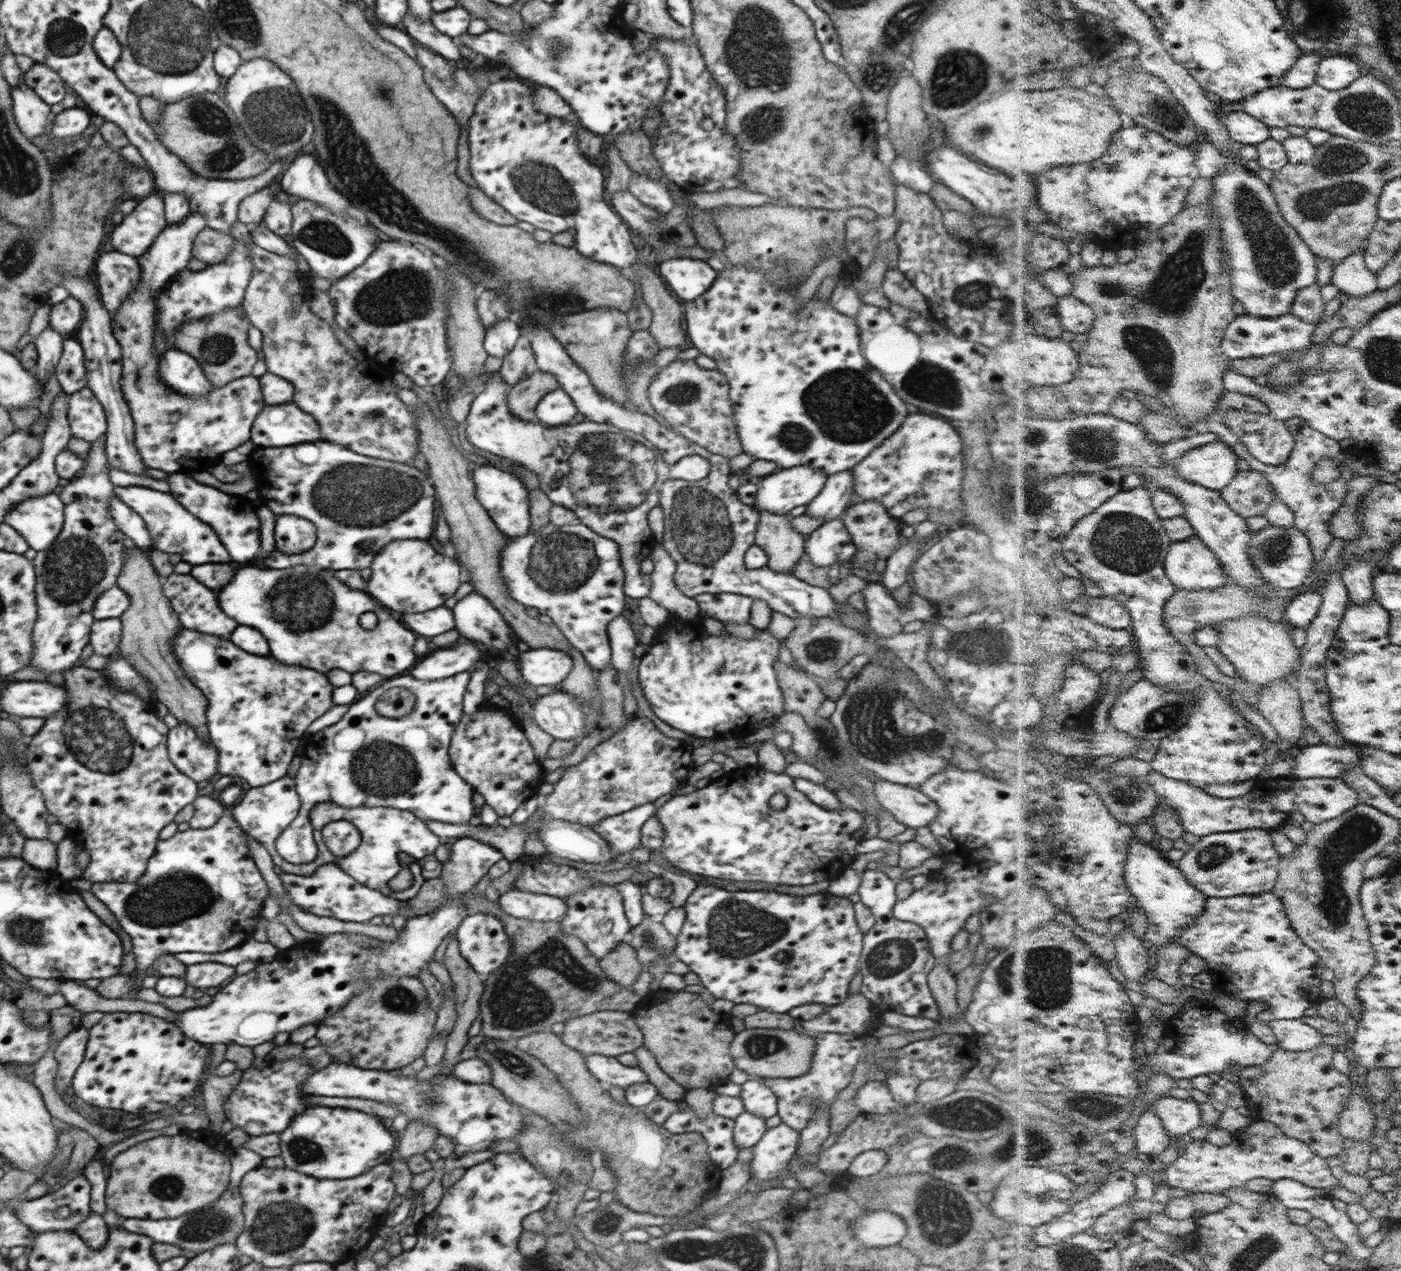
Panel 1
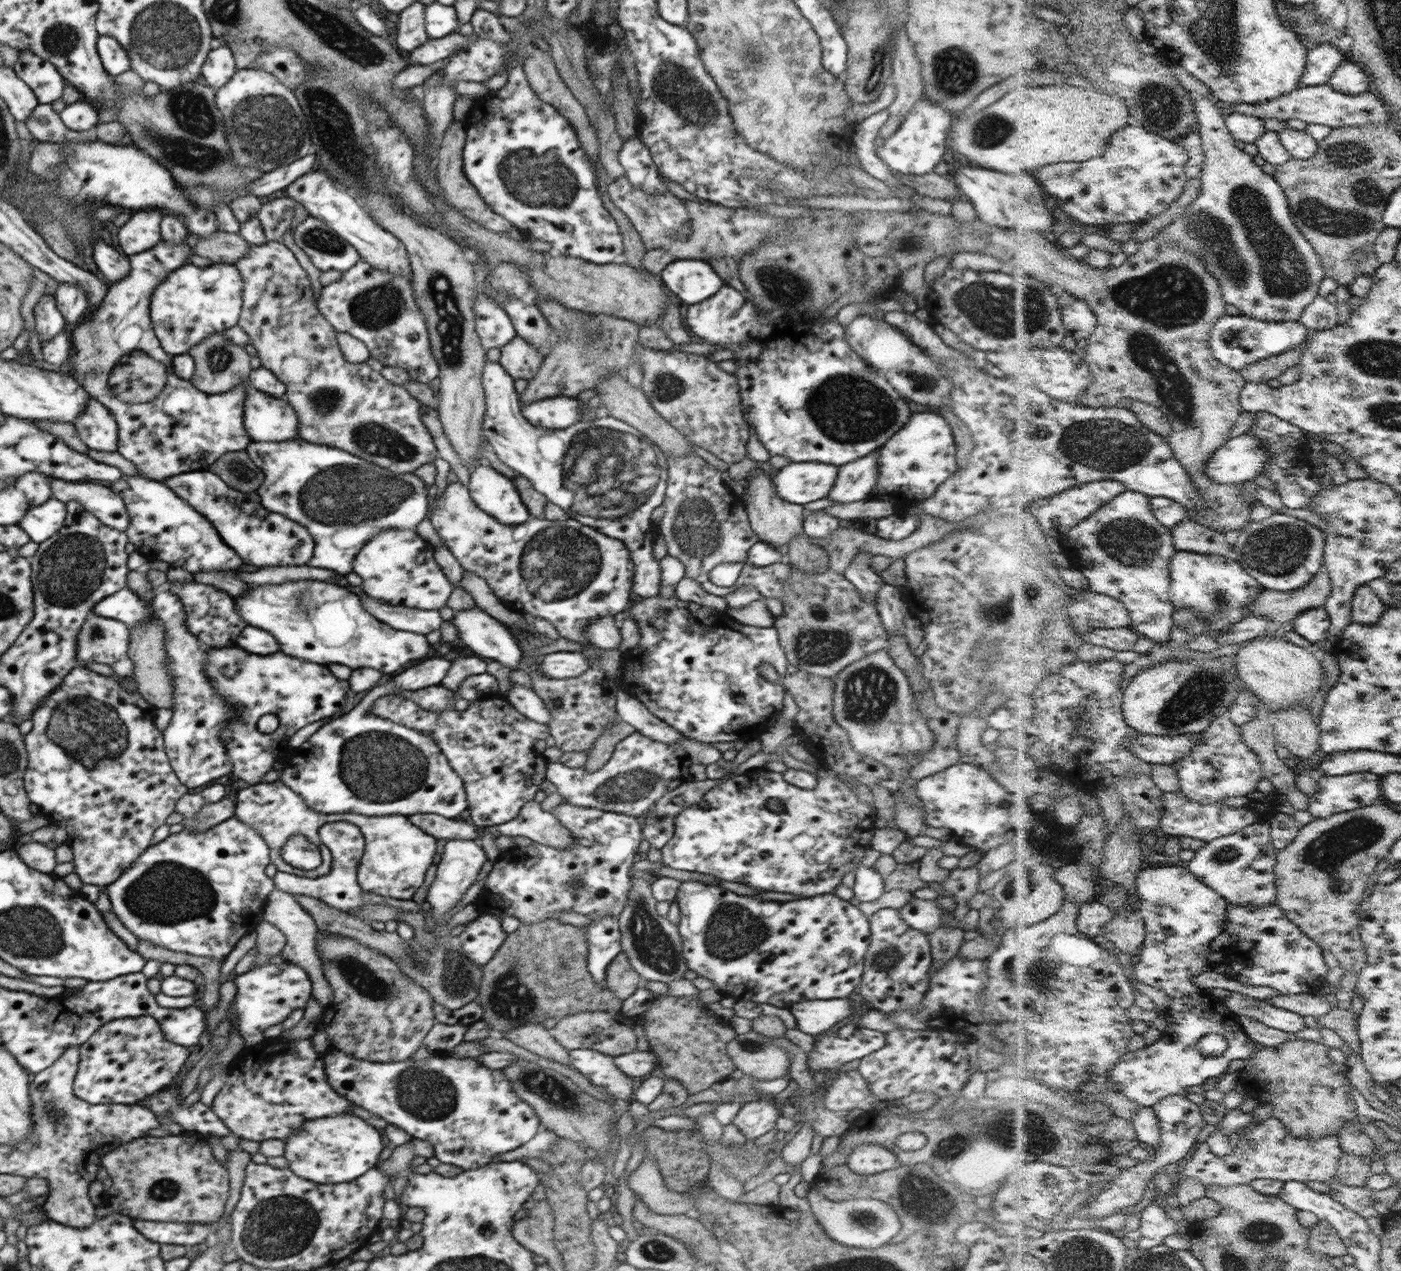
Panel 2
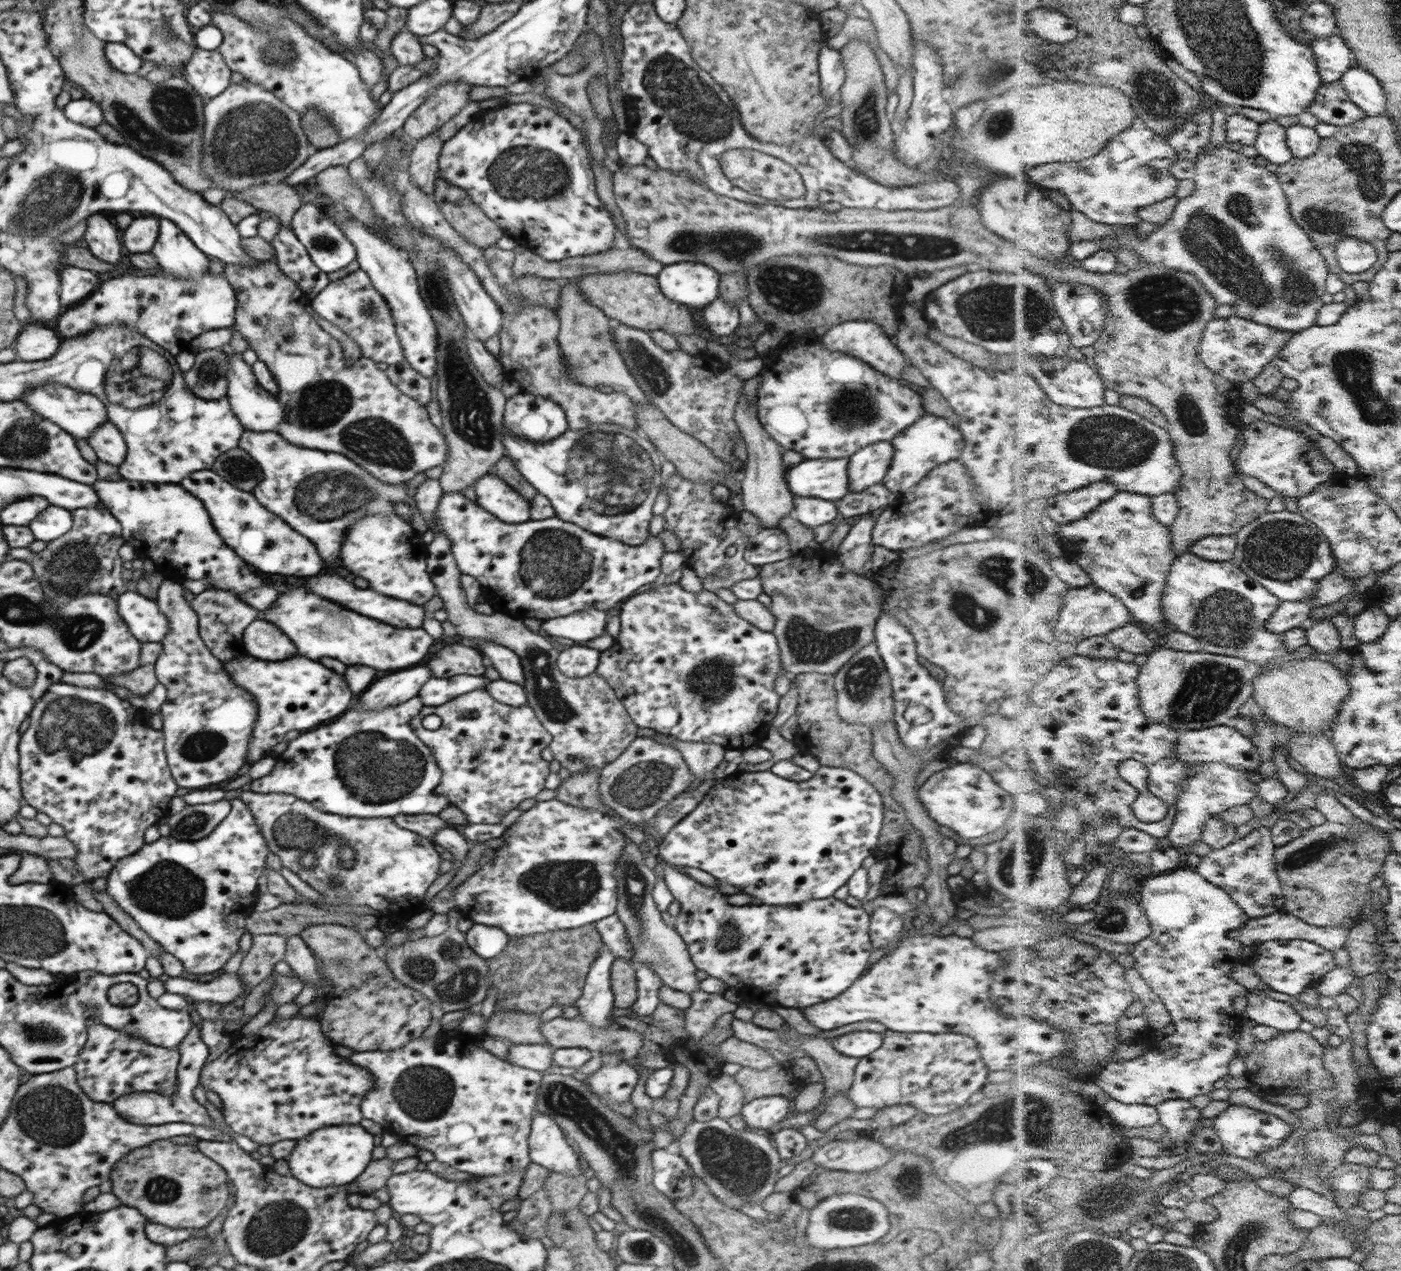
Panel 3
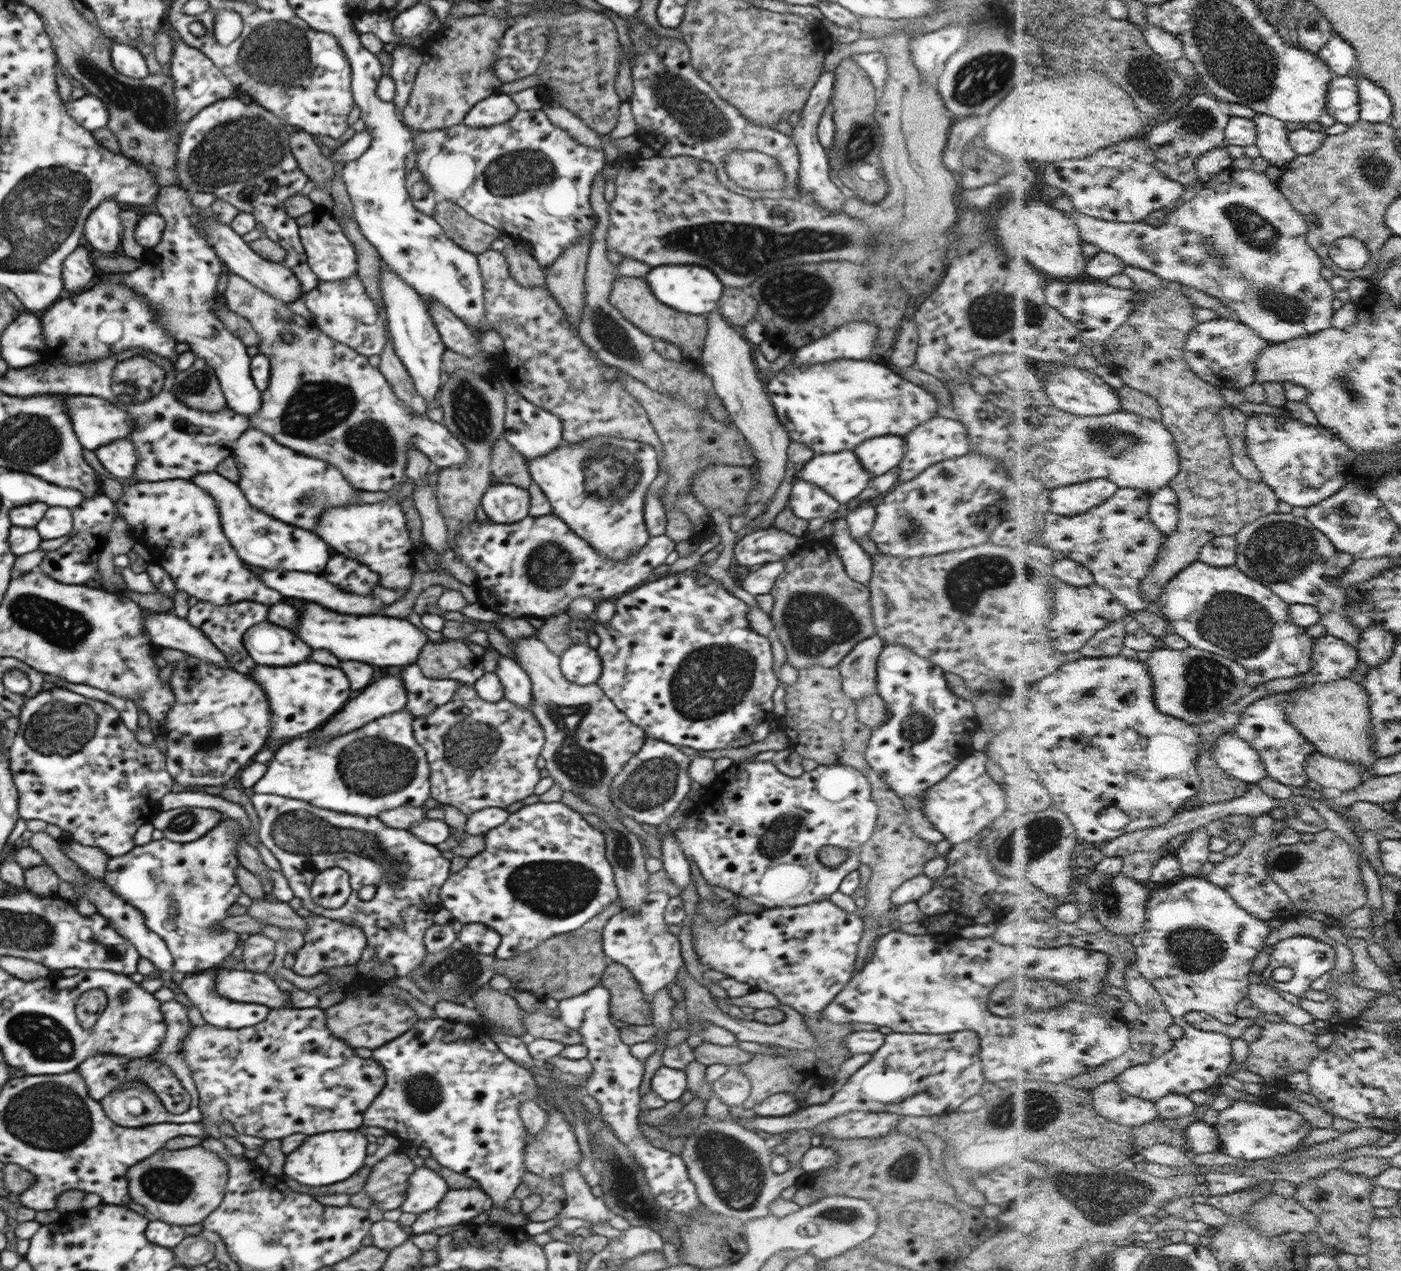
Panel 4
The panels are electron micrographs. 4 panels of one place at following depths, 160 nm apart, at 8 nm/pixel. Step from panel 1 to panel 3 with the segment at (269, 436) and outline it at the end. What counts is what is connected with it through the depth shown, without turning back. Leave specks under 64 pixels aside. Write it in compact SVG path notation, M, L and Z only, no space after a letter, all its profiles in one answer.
M226 345L220 347L229 356L229 369L226 371L227 399L229 400L231 409L244 425L245 430L253 430L254 432L276 432L277 426L281 424L282 419L286 416L283 405L278 402L276 395L264 390L254 376L251 366L243 359L241 353L232 350Z

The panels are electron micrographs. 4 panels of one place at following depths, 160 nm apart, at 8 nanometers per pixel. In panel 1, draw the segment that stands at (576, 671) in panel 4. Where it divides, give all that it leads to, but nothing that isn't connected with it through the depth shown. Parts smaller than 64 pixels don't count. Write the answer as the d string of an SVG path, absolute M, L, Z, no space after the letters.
M521 647L513 660L523 680L532 686L560 686L573 668L569 654L550 648Z

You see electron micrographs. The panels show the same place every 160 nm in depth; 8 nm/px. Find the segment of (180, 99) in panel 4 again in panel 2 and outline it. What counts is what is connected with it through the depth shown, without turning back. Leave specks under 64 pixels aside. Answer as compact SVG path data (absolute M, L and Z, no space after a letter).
M226 44L208 53L206 60L202 63L202 82L217 91L224 86L237 71L236 61L232 51Z

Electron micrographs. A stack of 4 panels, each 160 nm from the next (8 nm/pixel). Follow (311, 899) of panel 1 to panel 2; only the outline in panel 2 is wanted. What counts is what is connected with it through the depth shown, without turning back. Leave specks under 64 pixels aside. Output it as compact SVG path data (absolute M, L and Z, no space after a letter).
M342 820L321 826L319 838L331 850L332 861L329 873L311 880L303 875L278 871L273 877L275 888L293 895L299 894L317 898L342 912L356 912L355 910L359 906L365 905L364 890L357 883L357 868L364 853L365 838L355 824L348 824Z

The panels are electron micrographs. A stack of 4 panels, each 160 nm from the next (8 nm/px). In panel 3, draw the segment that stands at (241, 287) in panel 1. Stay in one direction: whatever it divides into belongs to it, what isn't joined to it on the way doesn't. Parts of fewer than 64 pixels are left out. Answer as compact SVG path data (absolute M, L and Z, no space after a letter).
M207 272L202 276L193 276L193 278L174 278L173 276L148 275L136 276L125 274L123 277L112 277L101 281L100 286L90 298L86 299L78 306L65 309L56 319L57 334L62 338L79 336L86 334L89 330L94 330L99 326L107 324L122 324L133 328L148 340L159 344L164 350L167 350L172 356L177 356L182 351L187 350L189 341L195 336L216 330L219 328L229 328L235 324L235 311L238 306L238 298L234 293L234 287L226 280L223 274L214 274Z

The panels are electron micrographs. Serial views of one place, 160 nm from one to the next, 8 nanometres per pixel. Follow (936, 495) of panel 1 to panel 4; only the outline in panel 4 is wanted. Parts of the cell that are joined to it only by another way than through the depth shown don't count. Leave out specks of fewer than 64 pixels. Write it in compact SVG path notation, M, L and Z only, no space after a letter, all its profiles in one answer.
M935 416L930 422L924 422L922 426L911 430L904 438L904 444L905 453L899 464L898 483L918 476L923 470L937 462L961 457L971 452L965 424L962 424L958 419L953 420L940 416Z

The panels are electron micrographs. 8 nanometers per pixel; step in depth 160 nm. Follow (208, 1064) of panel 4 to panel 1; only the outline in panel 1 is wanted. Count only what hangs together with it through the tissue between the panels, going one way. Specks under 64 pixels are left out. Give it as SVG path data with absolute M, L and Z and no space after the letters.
M300 1057L278 1061L274 1066L269 1063L261 1070L254 1066L247 1068L240 1082L224 1101L226 1119L234 1125L234 1129L241 1128L249 1136L284 1132L296 1115L316 1106L304 1102L307 1094L301 1089L305 1080L314 1072L313 1066Z

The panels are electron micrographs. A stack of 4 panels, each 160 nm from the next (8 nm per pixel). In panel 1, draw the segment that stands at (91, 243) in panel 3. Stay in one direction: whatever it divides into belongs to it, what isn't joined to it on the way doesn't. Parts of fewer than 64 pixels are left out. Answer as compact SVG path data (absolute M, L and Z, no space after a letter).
M108 251L100 255L96 262L96 276L98 277L98 288L100 298L104 302L104 308L111 314L111 320L113 322L113 316L117 315L117 311L120 310L122 302L126 298L130 298L130 292L134 294L136 290L135 286L141 279L141 270L137 257L124 254L122 251Z

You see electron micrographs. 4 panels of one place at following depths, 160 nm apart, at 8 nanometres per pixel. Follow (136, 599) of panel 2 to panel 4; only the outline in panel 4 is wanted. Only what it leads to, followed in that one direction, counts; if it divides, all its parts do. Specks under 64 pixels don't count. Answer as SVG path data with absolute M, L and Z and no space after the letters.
M172 611L143 613L143 615L145 616L144 634L154 645L188 653L200 658L200 661L214 663L222 669L229 668L228 660L224 658L222 652L186 618L177 617Z

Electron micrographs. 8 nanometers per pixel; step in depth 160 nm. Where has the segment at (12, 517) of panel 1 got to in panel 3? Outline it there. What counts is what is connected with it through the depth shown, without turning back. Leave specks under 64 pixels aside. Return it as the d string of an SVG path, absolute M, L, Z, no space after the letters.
M50 505L27 526L35 540L49 543L66 534L73 525L72 513L59 506Z

